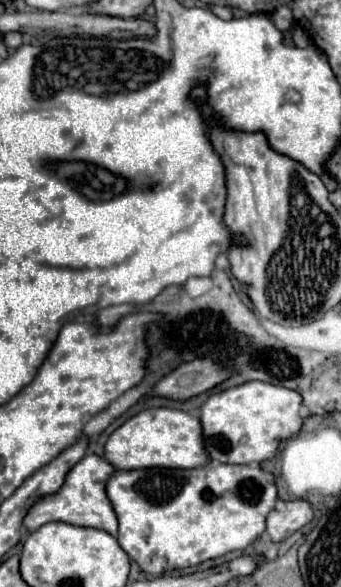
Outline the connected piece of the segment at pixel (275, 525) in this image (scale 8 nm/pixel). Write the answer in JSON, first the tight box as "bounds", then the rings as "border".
{"bounds":[267,499,313,541],"border":[[[305,499],[279,501],[267,515],[267,533],[273,541],[283,541],[297,529],[305,527],[313,519],[313,507]]]}

